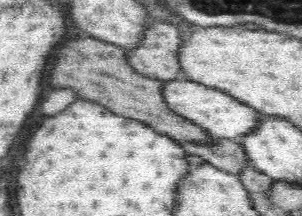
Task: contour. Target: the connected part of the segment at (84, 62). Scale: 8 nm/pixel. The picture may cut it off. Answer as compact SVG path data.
M73 39L63 47L65 61L57 61L51 71L49 83L53 87L73 87L78 99L103 105L116 115L142 122L155 132L173 138L176 142L191 142L206 145L217 140L206 129L171 111L164 99L164 81L148 78L136 72L129 62L129 49L99 39Z

